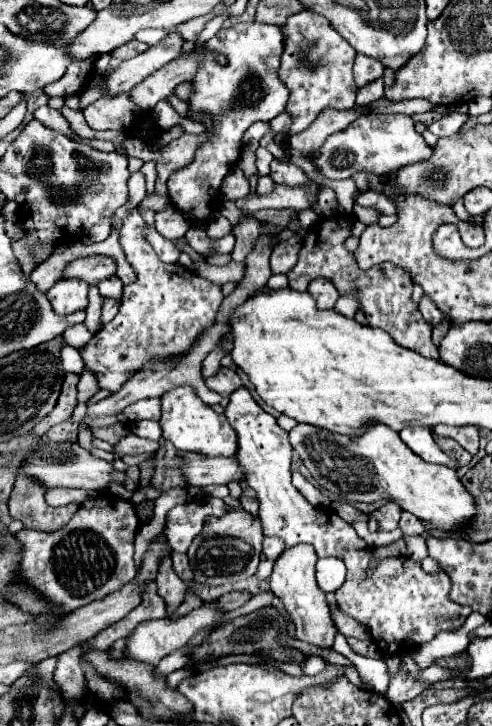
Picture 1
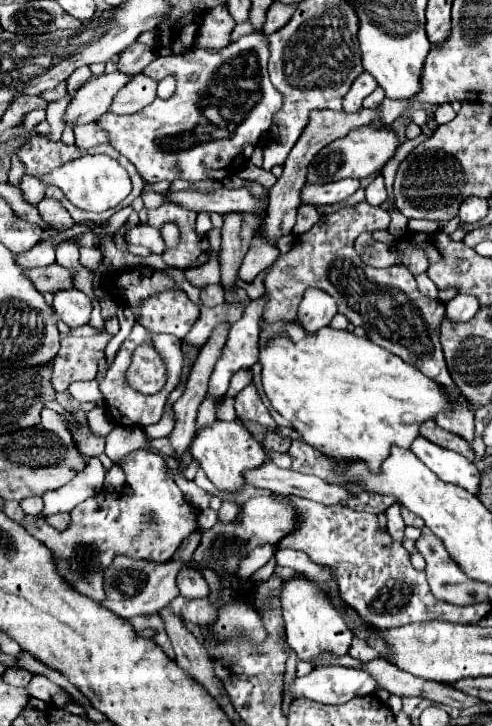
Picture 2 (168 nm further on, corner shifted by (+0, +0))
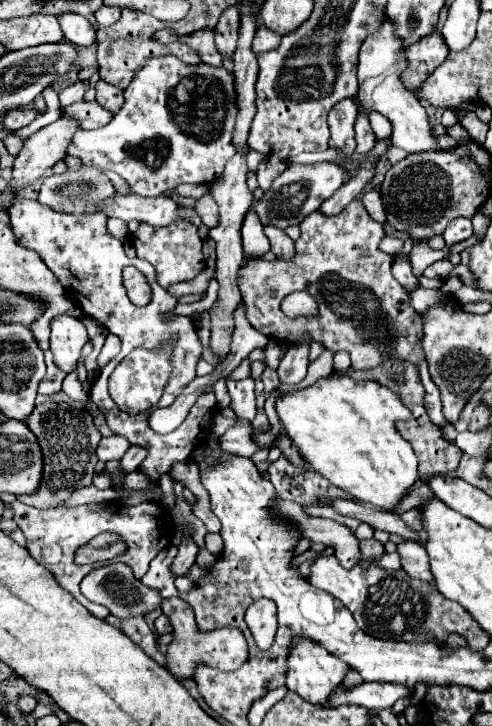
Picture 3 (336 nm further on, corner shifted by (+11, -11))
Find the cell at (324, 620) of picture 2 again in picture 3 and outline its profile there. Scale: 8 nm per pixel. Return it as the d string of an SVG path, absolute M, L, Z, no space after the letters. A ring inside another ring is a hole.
M297 636L293 640L293 644L289 646L287 688L297 692L299 696L303 696L307 702L311 702L315 706L325 704L325 700L329 698L329 692L333 692L333 688L337 688L339 682L343 682L343 676L347 670L349 670L349 666L345 662L341 662L335 654L325 650L323 644L311 640L311 638Z

